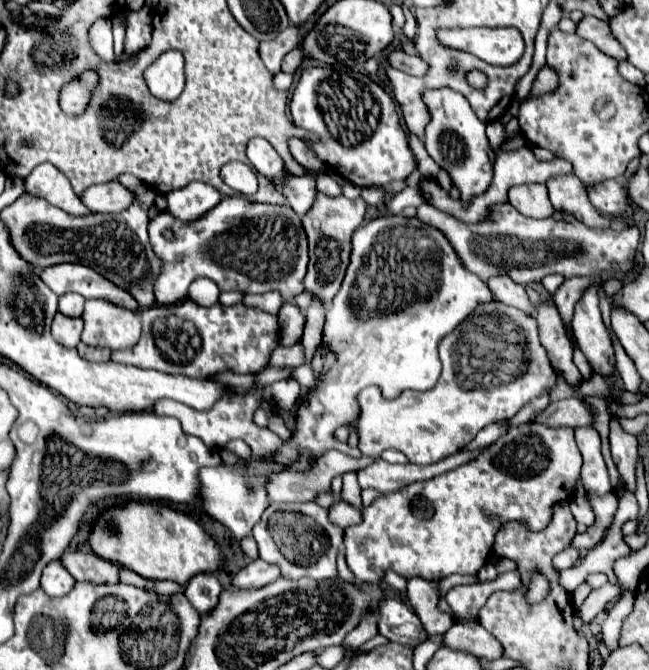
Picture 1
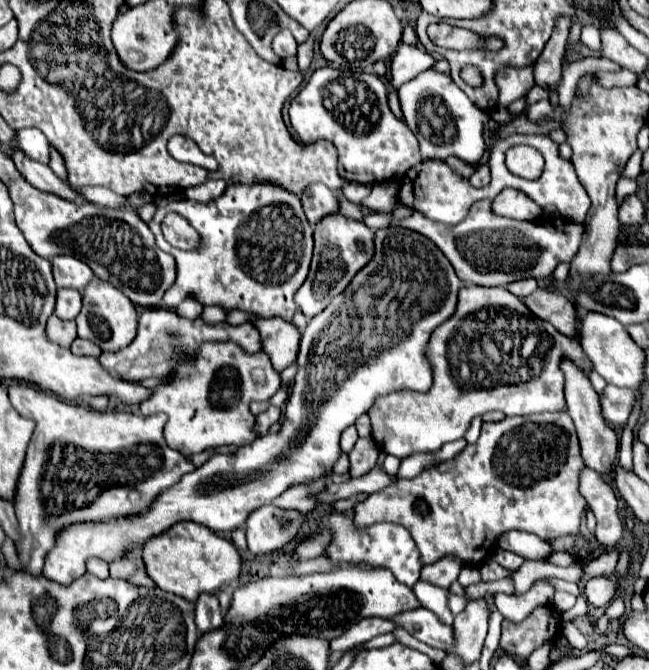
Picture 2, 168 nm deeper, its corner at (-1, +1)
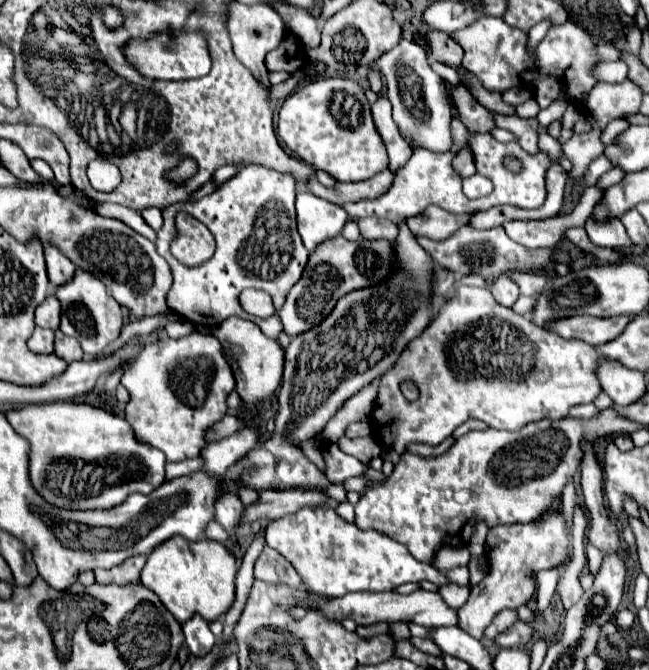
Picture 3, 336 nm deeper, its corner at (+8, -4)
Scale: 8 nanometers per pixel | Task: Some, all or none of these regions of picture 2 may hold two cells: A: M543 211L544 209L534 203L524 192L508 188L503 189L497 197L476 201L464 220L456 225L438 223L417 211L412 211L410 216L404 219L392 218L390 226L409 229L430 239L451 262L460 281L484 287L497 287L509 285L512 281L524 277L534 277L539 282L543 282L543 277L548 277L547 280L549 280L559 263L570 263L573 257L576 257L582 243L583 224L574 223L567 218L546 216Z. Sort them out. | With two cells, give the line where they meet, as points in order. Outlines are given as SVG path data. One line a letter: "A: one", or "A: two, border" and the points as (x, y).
A: two, border (491, 199), (490, 209), (503, 216), (532, 220), (541, 217), (543, 214)

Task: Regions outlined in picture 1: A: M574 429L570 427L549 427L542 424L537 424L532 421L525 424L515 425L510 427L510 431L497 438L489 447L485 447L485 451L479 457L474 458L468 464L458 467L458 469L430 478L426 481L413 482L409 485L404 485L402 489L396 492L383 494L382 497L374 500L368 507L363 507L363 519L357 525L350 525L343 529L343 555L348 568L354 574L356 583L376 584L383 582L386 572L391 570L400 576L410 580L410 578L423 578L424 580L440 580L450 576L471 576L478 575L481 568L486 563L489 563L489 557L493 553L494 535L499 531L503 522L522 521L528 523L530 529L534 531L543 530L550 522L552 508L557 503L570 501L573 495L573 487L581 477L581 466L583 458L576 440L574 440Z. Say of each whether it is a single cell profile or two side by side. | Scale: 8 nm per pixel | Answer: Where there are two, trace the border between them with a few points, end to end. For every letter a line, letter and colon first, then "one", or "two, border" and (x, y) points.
A: one

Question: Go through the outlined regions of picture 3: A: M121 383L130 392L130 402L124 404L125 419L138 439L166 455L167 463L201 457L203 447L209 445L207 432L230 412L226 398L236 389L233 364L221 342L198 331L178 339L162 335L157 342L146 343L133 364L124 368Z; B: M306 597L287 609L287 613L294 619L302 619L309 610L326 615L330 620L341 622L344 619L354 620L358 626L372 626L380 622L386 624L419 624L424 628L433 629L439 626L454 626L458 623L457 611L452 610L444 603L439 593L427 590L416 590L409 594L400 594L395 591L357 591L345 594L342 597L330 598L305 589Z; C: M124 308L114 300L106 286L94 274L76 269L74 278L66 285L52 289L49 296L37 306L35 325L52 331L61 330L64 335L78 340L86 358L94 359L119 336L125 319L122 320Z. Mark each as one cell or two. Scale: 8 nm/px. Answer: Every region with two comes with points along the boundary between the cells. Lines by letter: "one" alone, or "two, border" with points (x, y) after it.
A: one
B: one
C: two, border (51, 290), (61, 306), (59, 328)

